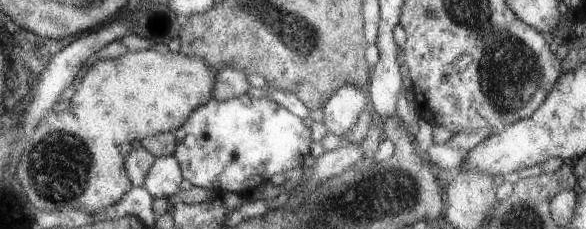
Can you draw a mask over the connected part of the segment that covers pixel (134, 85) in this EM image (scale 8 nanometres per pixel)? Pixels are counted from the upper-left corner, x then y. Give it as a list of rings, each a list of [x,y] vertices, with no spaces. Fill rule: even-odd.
[[[153,49],[142,51],[127,51],[126,54],[118,55],[115,59],[99,60],[92,63],[85,74],[78,74],[77,82],[71,81],[73,95],[69,103],[68,112],[77,119],[78,124],[85,129],[91,137],[101,137],[115,145],[125,145],[131,141],[140,141],[144,137],[159,132],[173,132],[183,121],[191,115],[191,111],[199,105],[203,105],[209,98],[217,101],[227,101],[246,93],[249,89],[246,75],[238,69],[223,67],[214,72],[201,57],[183,55],[179,51],[165,53]]]

